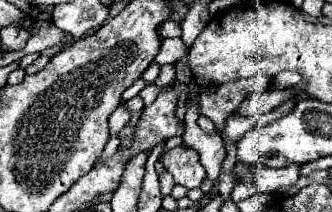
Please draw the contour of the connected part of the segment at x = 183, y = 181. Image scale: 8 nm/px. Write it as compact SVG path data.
M179 145L179 147L167 149L161 157L161 163L173 175L175 183L187 189L199 187L201 181L205 179L205 169L199 161L199 153L193 147Z

